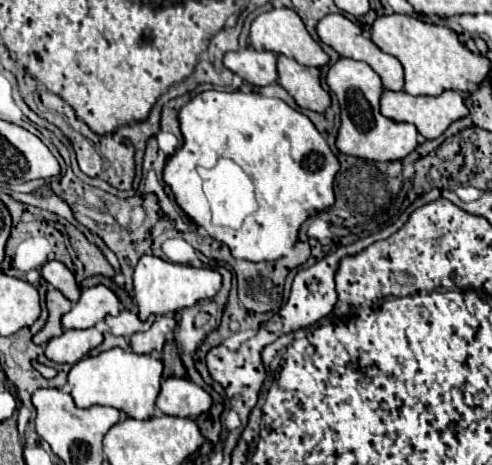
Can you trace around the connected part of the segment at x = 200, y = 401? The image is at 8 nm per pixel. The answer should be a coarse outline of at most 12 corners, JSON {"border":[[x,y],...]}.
{"border":[[188,378],[162,382],[156,406],[198,418],[212,398]]}

